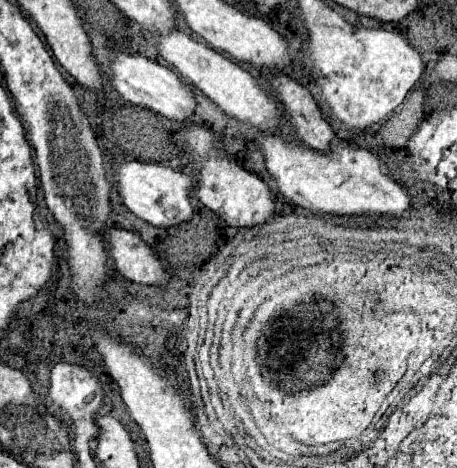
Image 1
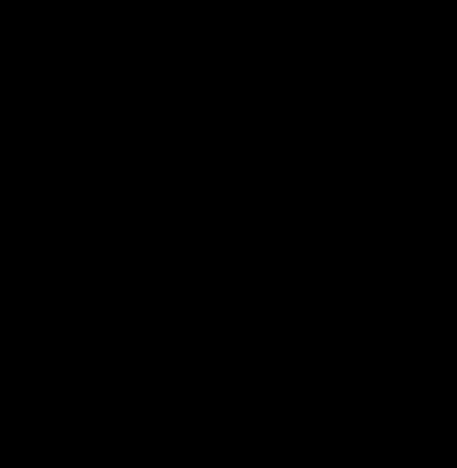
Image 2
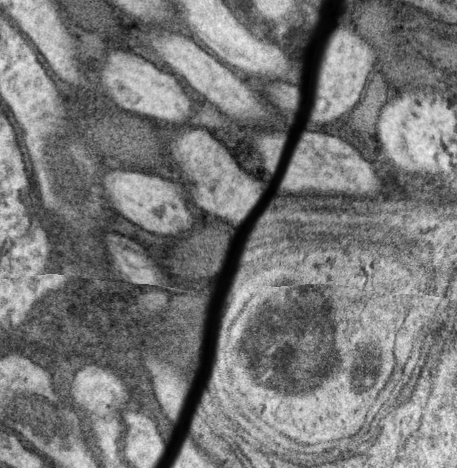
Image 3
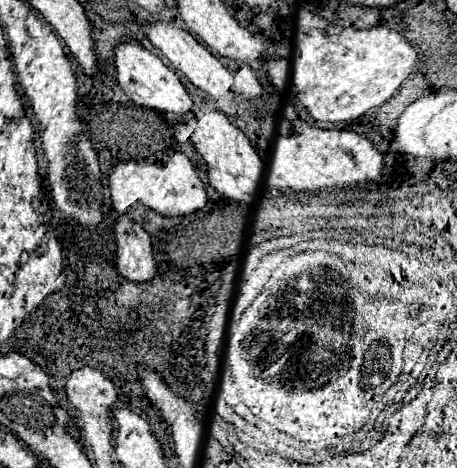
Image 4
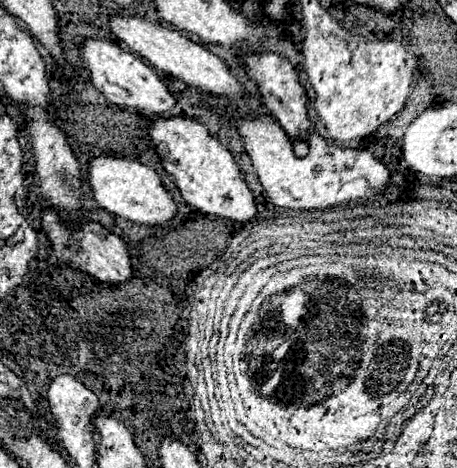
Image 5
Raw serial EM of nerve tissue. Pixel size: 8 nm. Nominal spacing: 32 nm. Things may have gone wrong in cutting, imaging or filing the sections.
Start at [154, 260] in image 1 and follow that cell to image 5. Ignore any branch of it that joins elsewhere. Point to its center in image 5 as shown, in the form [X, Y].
[98, 253]

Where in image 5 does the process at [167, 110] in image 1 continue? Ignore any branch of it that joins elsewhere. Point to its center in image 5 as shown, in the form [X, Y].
[122, 77]

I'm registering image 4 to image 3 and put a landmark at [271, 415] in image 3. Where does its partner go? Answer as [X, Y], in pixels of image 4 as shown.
[272, 412]

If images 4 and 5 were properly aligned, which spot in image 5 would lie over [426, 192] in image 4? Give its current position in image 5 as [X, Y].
[441, 209]

